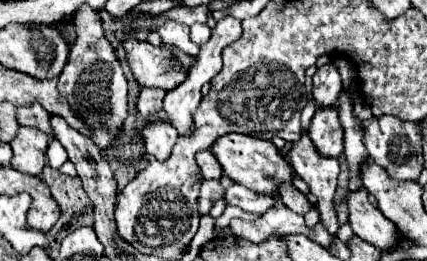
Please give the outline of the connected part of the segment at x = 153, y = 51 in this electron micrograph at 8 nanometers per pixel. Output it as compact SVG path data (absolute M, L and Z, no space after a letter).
M128 38L124 42L124 50L126 62L130 64L130 70L140 86L172 90L174 86L182 84L188 76L188 72L182 66L172 62L174 56L166 48Z

